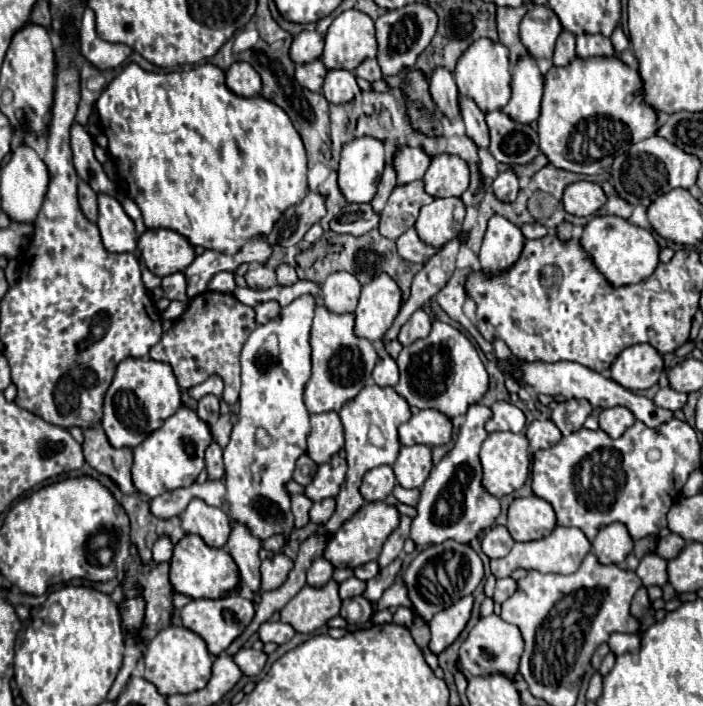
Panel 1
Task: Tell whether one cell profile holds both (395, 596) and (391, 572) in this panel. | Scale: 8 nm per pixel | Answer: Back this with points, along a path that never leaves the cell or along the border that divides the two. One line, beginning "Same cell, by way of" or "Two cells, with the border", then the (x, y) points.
Two cells, with the border (375, 606), (376, 603), (381, 599), (381, 596), (385, 593), (385, 590), (388, 590), (394, 583), (396, 583), (396, 581), (399, 580)

